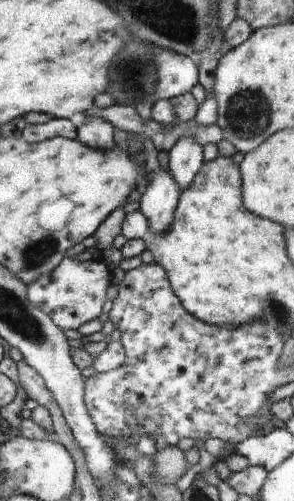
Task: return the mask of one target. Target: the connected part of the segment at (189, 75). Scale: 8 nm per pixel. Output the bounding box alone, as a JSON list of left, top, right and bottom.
[135,45,199,119]

